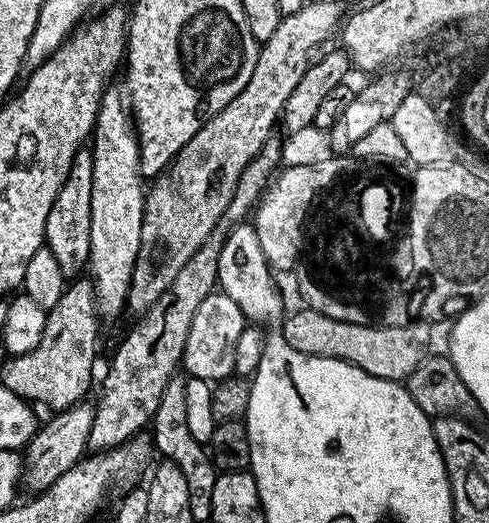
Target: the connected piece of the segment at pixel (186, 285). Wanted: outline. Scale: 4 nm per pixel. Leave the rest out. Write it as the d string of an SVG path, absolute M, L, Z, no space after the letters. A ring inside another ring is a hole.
M272 136L245 166L240 180L237 181L236 192L231 202L221 214L212 232L205 238L204 244L189 258L188 263L184 264L169 289L161 294L160 299L156 300L156 304L150 310L137 319L138 323L123 338L102 382L104 390L98 402L95 401L94 404L94 418L87 446L91 453L102 453L111 450L112 447L118 447L137 433L141 433L153 421L156 407L160 404L168 380L175 377L179 371L192 317L195 316L201 301L217 287L219 256L223 250L224 240L234 227L249 217L258 199L265 193L281 161L281 139Z

